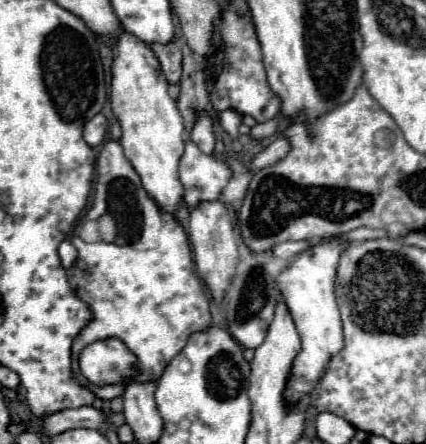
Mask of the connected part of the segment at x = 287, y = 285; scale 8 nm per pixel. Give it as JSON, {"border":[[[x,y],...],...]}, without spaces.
{"border":[[[338,237],[330,243],[316,243],[312,245],[312,249],[304,251],[298,259],[286,265],[282,273],[278,275],[278,291],[286,299],[288,311],[294,317],[296,329],[302,337],[302,351],[296,357],[296,363],[292,367],[292,375],[286,387],[286,399],[290,403],[296,403],[304,395],[312,393],[322,369],[328,365],[328,359],[336,351],[340,351],[340,347],[344,347],[340,311],[334,297],[334,277],[336,277],[338,259],[344,245],[346,241]]]}

